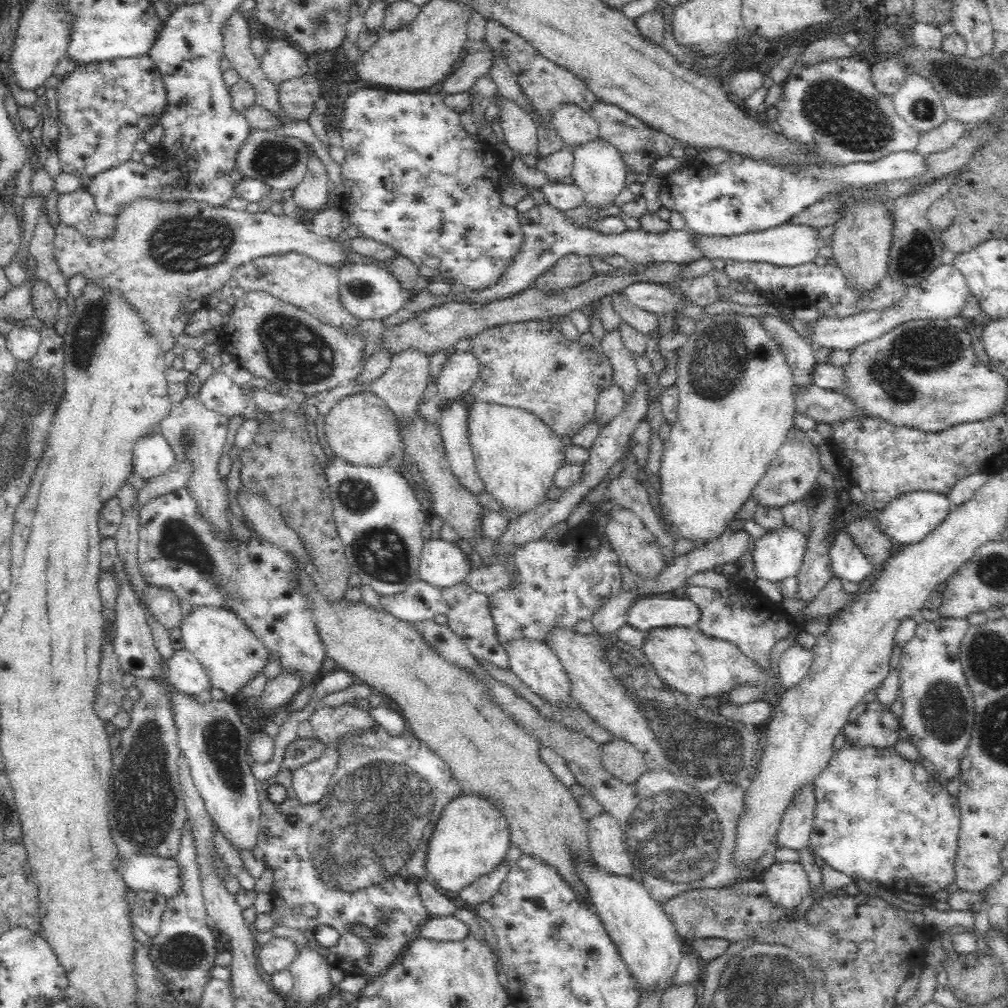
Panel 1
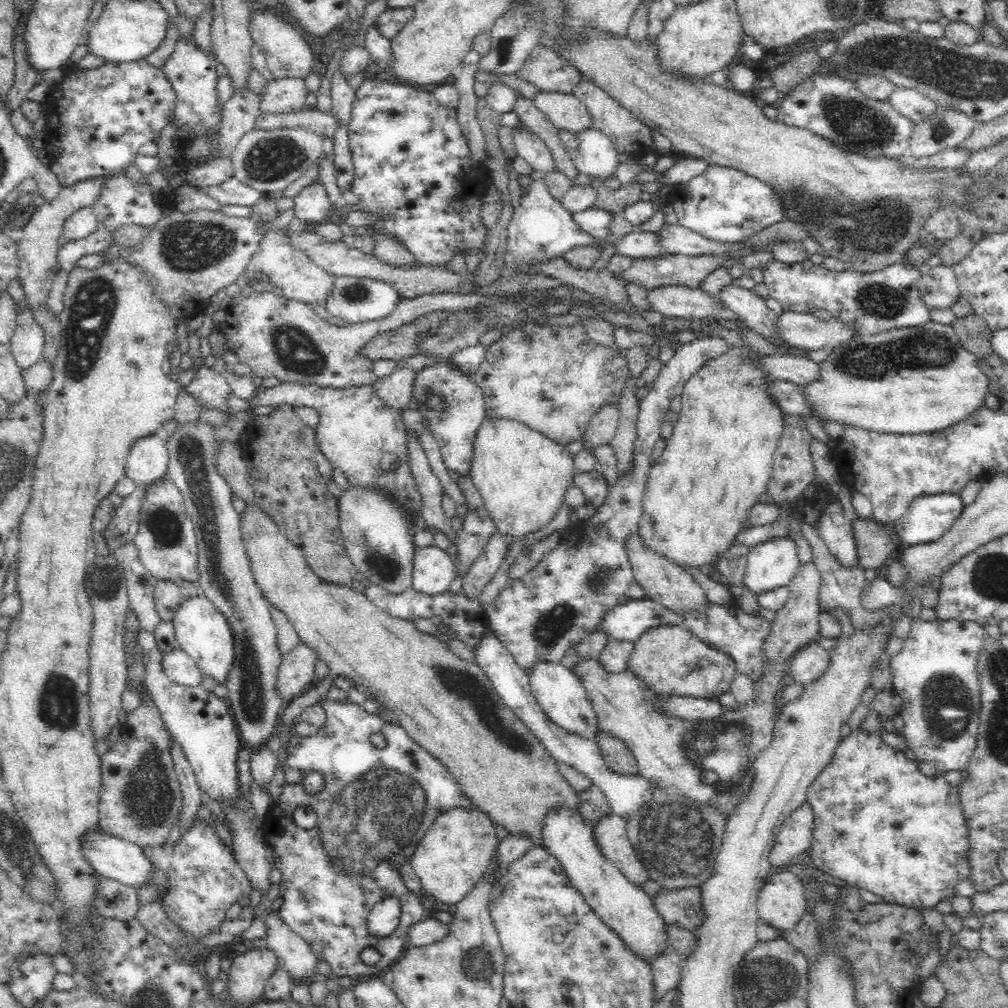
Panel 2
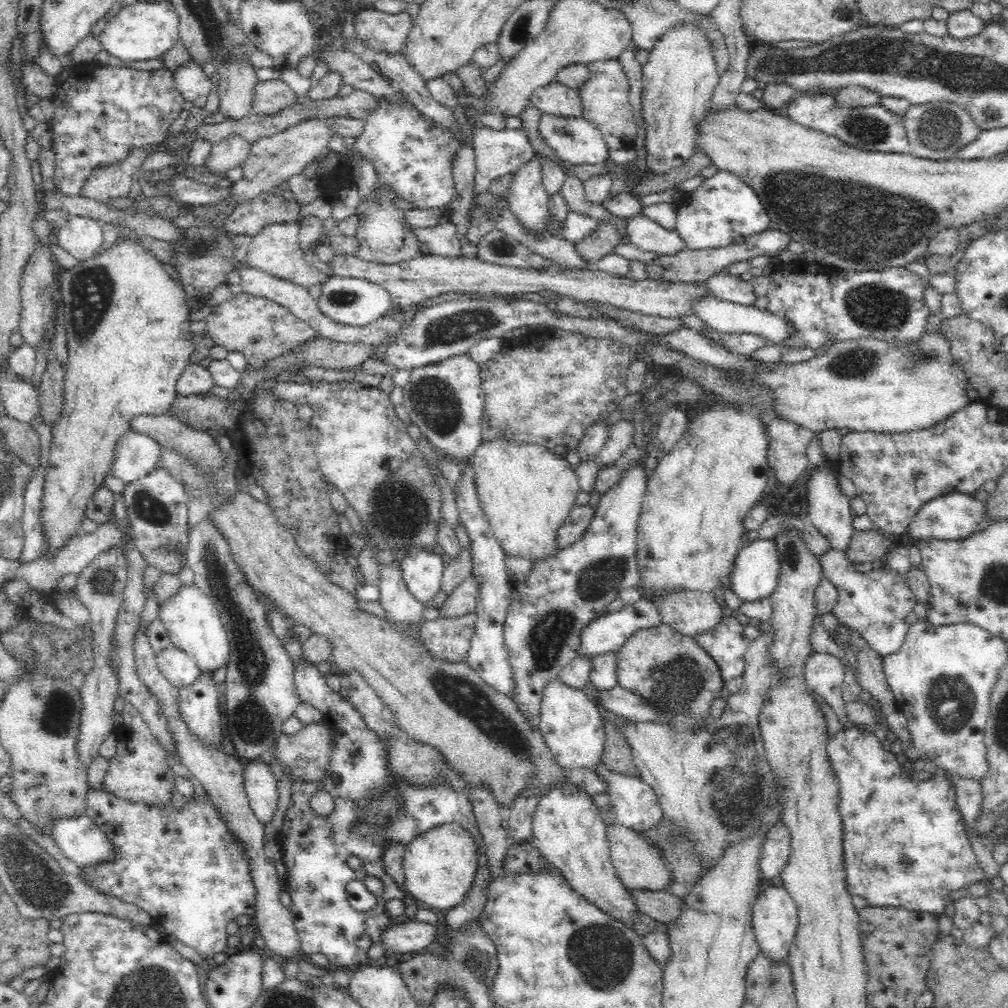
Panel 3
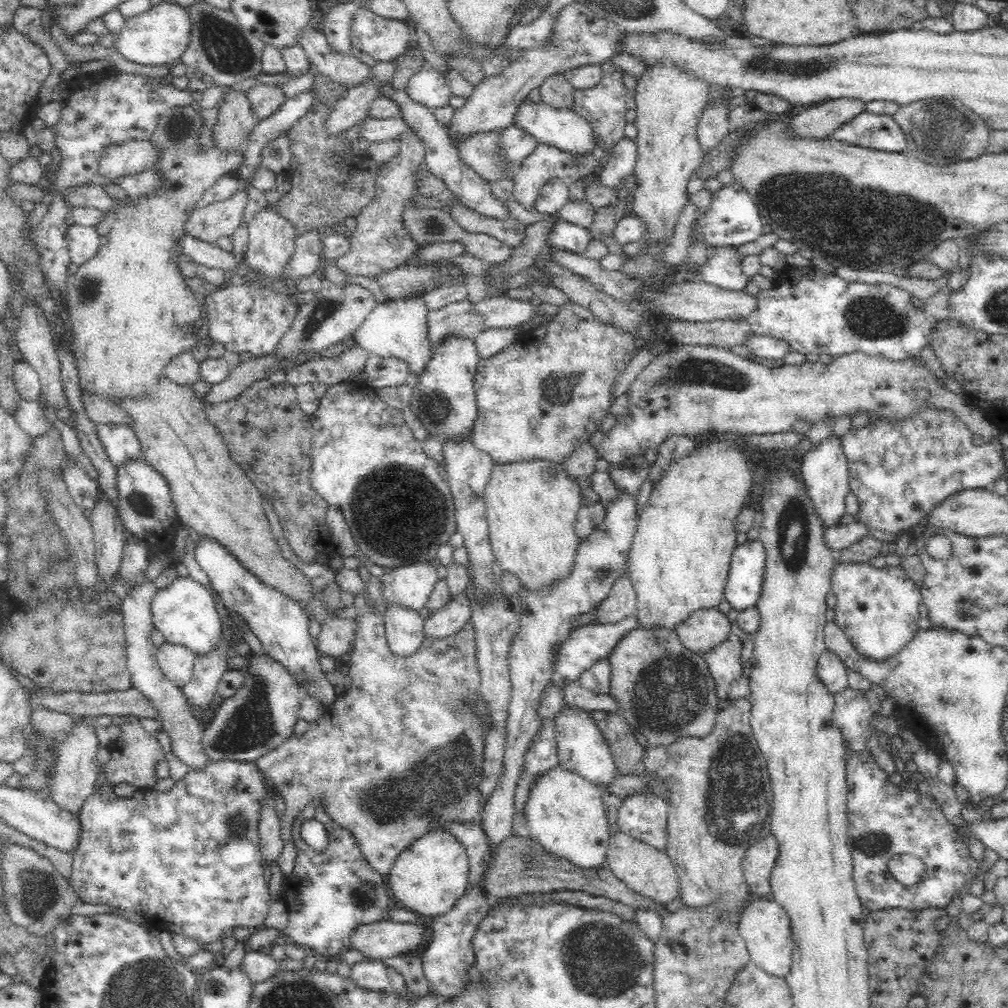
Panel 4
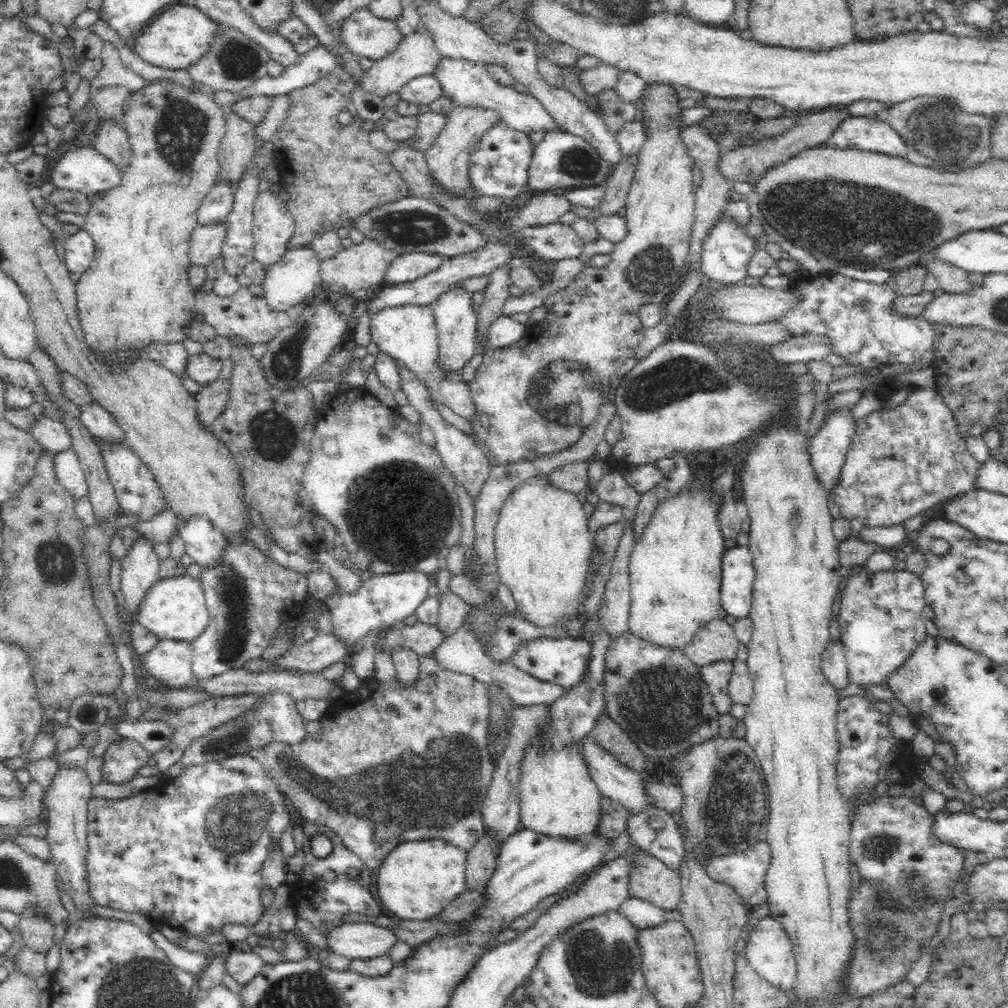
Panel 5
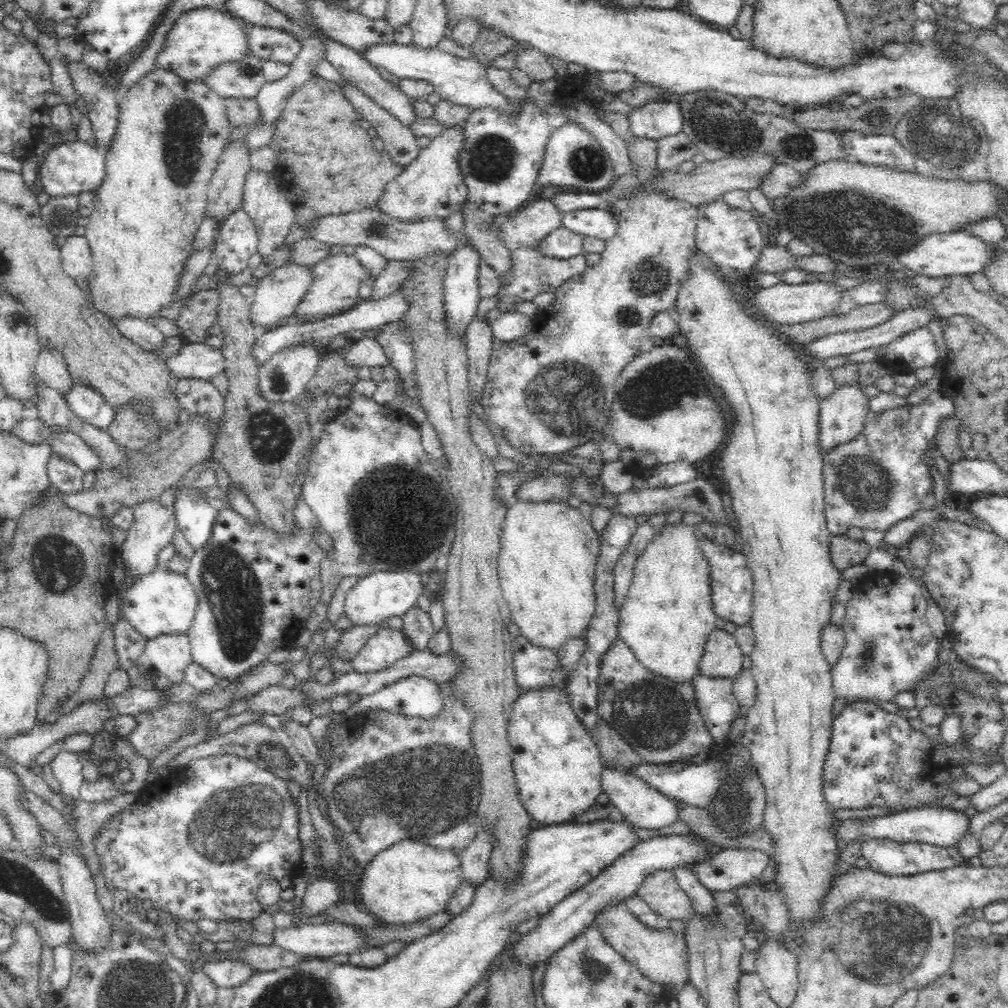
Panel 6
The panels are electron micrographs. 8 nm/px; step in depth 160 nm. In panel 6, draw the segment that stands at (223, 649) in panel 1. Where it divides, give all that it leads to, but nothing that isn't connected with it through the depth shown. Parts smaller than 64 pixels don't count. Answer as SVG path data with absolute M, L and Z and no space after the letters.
M167 566L132 580L131 586L120 599L120 616L126 619L134 630L147 639L162 634L184 634L194 620L197 595L185 574L172 572Z

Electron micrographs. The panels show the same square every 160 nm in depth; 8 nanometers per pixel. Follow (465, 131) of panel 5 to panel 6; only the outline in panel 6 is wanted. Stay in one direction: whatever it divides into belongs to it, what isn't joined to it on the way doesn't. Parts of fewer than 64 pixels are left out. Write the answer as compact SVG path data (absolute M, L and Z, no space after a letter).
M462 124L450 127L440 136L429 139L428 146L419 150L416 160L405 165L405 169L384 186L382 196L374 204L378 213L386 213L390 217L411 223L426 217L444 219L458 211L460 204L467 200L468 194L468 187L458 167L458 152L464 144L460 125Z

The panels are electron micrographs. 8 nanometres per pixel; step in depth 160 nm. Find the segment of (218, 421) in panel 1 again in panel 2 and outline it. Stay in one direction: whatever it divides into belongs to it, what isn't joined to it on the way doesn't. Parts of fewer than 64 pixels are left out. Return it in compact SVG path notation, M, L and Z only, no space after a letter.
M244 410L237 411L230 414L228 423L216 428L201 422L200 419L195 423L181 423L181 427L165 441L169 455L166 473L182 493L187 513L193 522L196 547L198 547L198 556L196 556L198 578L196 578L196 582L199 584L199 594L210 600L218 611L226 617L230 631L232 631L234 660L232 660L232 668L228 670L228 676L224 682L227 688L227 703L243 746L251 750L265 746L268 739L278 731L280 716L288 704L277 691L277 674L283 655L278 646L277 628L269 604L256 585L255 576L249 565L250 559L248 559L245 546L242 544L240 514L234 511L230 501L233 490L226 483L226 479L216 472L214 466L219 442L238 443L245 428L253 422L253 416Z

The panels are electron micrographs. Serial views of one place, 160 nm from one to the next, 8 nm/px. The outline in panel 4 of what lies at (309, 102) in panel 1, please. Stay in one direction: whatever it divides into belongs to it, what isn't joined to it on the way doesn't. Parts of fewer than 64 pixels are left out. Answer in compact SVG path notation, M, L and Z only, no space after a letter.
M257 83L254 87L249 88L246 97L248 97L250 109L257 122L272 116L285 101L281 87L266 86L262 83Z

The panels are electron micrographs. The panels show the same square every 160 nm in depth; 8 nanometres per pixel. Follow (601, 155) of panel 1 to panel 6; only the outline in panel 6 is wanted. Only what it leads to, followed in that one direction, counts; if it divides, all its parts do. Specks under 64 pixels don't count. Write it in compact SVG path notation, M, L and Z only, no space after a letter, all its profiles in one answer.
M400 43L392 44L372 44L364 50L358 50L366 62L374 65L377 69L384 68L388 72L398 76L398 78L413 78L416 80L427 80L435 86L435 93L442 100L449 100L454 104L465 104L477 110L482 106L490 108L500 108L506 113L517 112L518 99L508 99L500 95L486 79L486 69L478 63L474 57L460 58L446 53L436 48L420 48L415 44L403 45Z

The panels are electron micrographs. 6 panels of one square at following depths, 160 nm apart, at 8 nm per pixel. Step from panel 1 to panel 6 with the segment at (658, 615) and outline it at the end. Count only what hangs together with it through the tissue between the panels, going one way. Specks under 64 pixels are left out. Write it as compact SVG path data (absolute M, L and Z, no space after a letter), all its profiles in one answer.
M522 635L513 638L512 650L515 679L520 689L546 688L546 686L556 686L558 682L564 682L564 673L558 661L561 653L556 654L550 649L534 645Z

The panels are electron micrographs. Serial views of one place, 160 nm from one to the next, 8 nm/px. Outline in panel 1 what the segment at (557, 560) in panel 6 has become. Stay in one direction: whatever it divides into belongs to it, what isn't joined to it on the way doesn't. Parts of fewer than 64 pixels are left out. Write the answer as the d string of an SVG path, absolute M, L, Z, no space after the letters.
M474 400L469 408L468 432L476 471L484 483L484 492L494 497L501 504L500 507L521 515L548 501L547 492L554 486L555 472L566 464L566 450L561 438L544 421L520 408Z

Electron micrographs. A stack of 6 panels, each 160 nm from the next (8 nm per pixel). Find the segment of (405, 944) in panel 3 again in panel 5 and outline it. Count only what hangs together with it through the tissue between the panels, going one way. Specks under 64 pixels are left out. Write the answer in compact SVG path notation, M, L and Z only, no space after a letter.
M343 923L325 937L328 950L349 959L368 960L382 956L397 942L389 928L372 924Z

